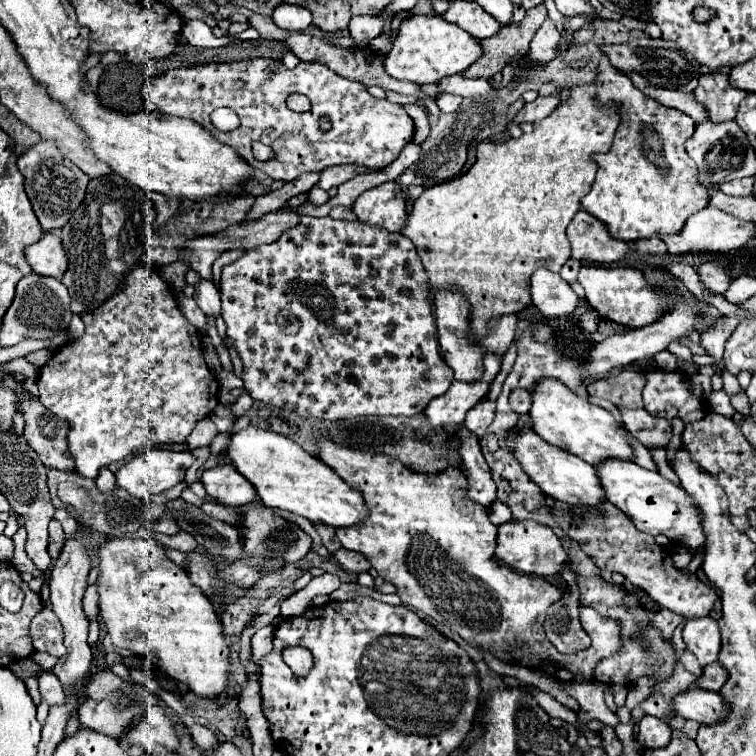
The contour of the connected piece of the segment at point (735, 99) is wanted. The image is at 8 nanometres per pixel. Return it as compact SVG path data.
M709 72L699 78L699 86L695 88L695 98L701 100L709 112L713 122L735 120L739 102L747 96L747 92L737 90L729 84L729 76L721 72Z

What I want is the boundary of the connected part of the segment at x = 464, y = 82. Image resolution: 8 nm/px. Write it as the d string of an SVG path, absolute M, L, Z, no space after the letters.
M449 76L439 82L443 92L457 94L461 98L473 98L473 96L493 96L493 88L487 80L469 80L465 76Z

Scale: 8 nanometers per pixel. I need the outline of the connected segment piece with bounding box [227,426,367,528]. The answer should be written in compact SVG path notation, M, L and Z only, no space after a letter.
M247 426L231 436L229 458L235 468L253 484L259 500L269 508L279 508L307 518L311 524L325 524L331 528L349 528L367 518L363 494L343 482L319 458L307 454L293 440L255 426Z

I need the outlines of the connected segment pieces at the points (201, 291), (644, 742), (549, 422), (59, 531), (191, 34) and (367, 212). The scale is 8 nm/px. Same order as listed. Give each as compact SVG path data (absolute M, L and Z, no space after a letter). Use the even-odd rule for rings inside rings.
M199 280L195 284L195 302L199 304L199 308L209 314L209 316L219 316L219 308L221 308L221 300L219 300L219 290L213 286L213 282L209 280Z
M643 716L639 720L639 744L645 750L667 746L669 740L671 740L671 728L667 726L667 722L653 716Z
M547 378L537 384L533 390L533 406L531 406L531 420L533 430L549 444L559 446L561 450L579 456L591 466L599 466L601 462L609 458L617 460L631 460L635 458L635 452L619 426L619 422L603 408L589 404L587 400L579 398L575 392L571 392L565 384Z
M51 520L51 524L49 524L49 546L47 546L49 556L55 560L57 554L61 552L61 548L63 548L63 528L57 520Z
M201 20L185 21L181 32L190 45L199 48L218 48L235 42L233 36L216 38L212 28Z
M385 182L363 192L353 204L357 218L369 226L401 232L407 222L407 200L399 182Z

